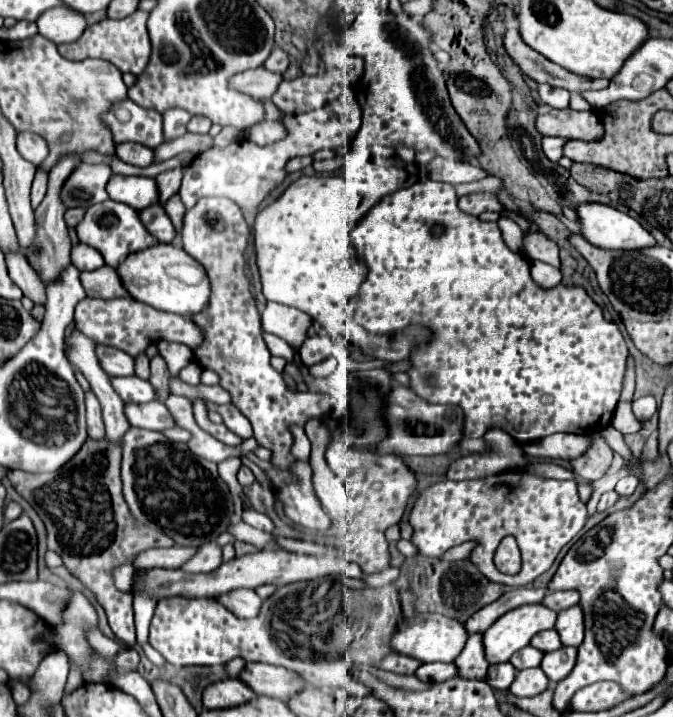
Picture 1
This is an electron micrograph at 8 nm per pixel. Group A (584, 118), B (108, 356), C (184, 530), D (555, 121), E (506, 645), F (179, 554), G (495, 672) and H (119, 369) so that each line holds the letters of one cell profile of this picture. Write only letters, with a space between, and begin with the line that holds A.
A D
B H
C
E
F
G

